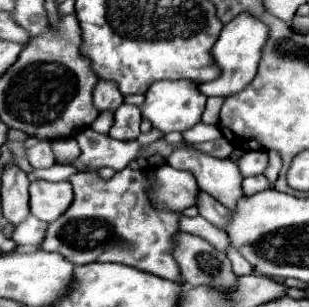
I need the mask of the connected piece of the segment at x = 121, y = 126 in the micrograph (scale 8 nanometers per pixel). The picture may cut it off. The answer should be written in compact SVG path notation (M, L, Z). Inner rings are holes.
M122 104L118 112L114 112L114 126L110 128L110 136L116 140L136 140L140 136L140 120L138 106Z

